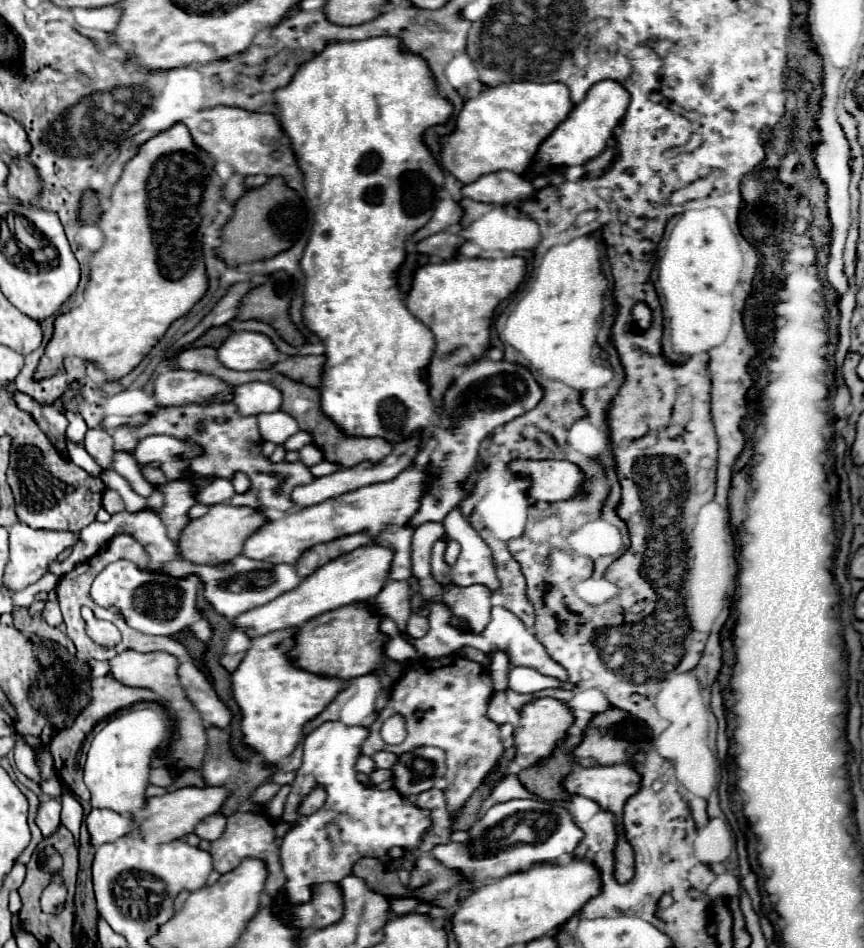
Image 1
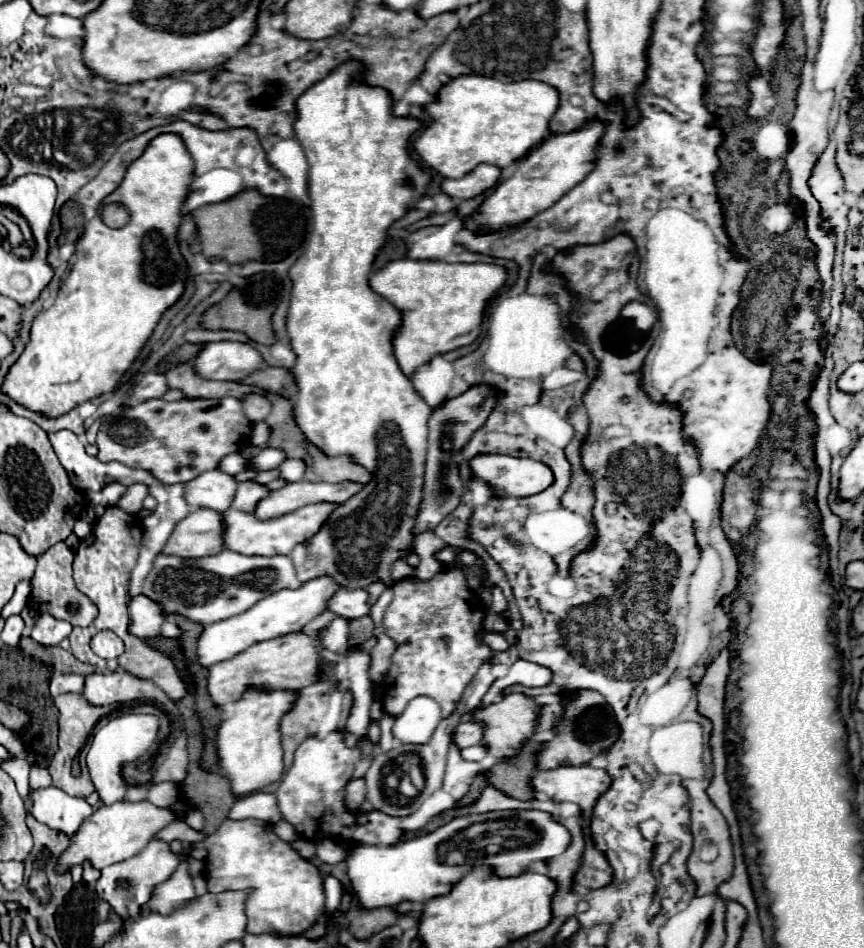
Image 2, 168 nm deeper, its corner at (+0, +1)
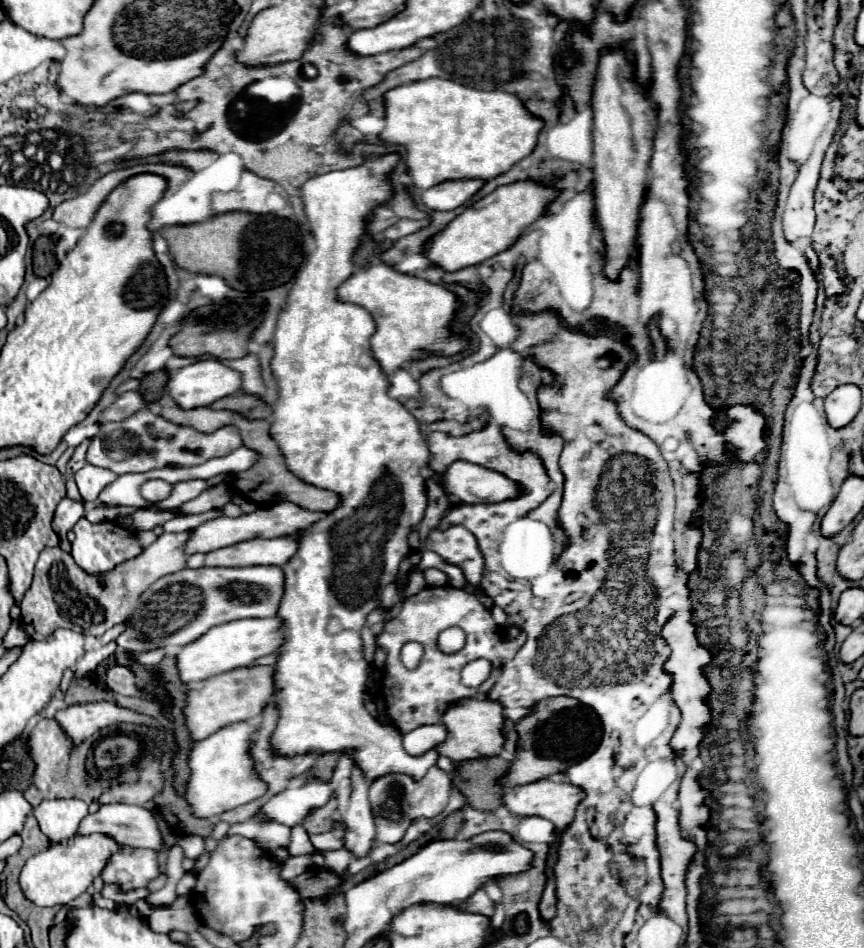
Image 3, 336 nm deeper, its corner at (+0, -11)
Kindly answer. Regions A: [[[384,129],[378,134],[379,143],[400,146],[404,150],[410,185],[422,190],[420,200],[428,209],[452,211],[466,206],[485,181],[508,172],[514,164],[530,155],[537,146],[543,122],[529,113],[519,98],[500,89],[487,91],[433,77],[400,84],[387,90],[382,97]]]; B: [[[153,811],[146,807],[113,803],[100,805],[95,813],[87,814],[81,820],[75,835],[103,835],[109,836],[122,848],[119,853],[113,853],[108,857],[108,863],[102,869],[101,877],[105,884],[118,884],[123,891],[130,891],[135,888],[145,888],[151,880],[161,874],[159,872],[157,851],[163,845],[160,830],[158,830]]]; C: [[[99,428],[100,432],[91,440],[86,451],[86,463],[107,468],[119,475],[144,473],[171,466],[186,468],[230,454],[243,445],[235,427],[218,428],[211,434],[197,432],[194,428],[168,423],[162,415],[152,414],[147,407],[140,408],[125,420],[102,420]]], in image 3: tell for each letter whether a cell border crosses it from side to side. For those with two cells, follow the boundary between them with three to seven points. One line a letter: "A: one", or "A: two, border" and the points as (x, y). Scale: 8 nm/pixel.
A: two, border (485, 180), (479, 178), (443, 179), (422, 191)
B: two, border (124, 848), (144, 847), (156, 851)
C: one

